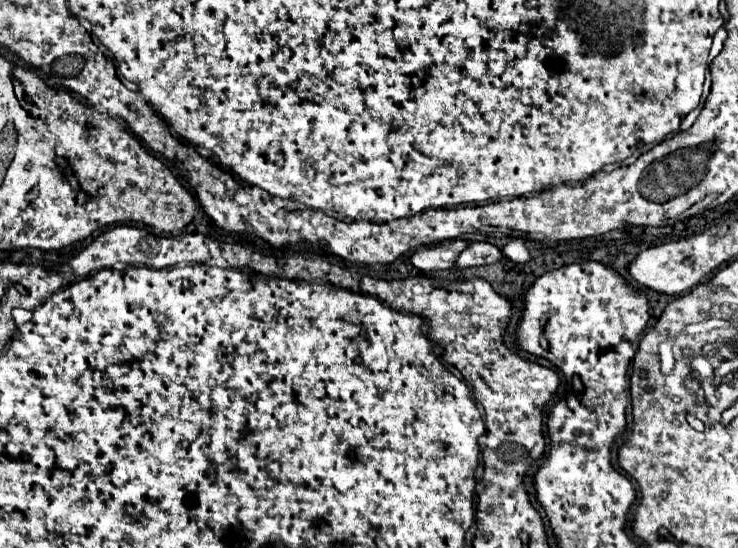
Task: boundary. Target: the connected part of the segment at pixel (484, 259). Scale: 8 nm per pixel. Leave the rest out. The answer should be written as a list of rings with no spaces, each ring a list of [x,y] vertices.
[[[472,242],[458,258],[456,258],[456,268],[464,270],[464,268],[472,268],[472,266],[486,266],[486,264],[494,264],[496,260],[502,258],[502,252],[488,244],[488,242]]]

